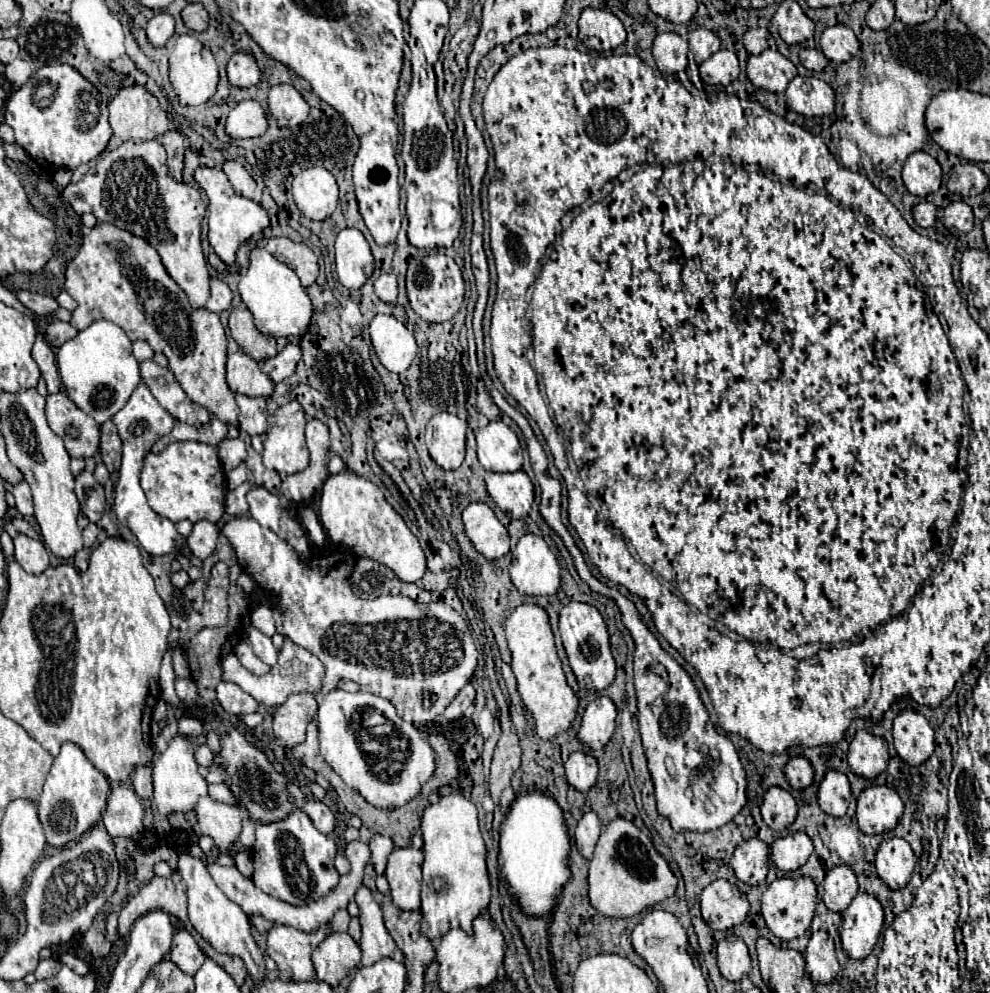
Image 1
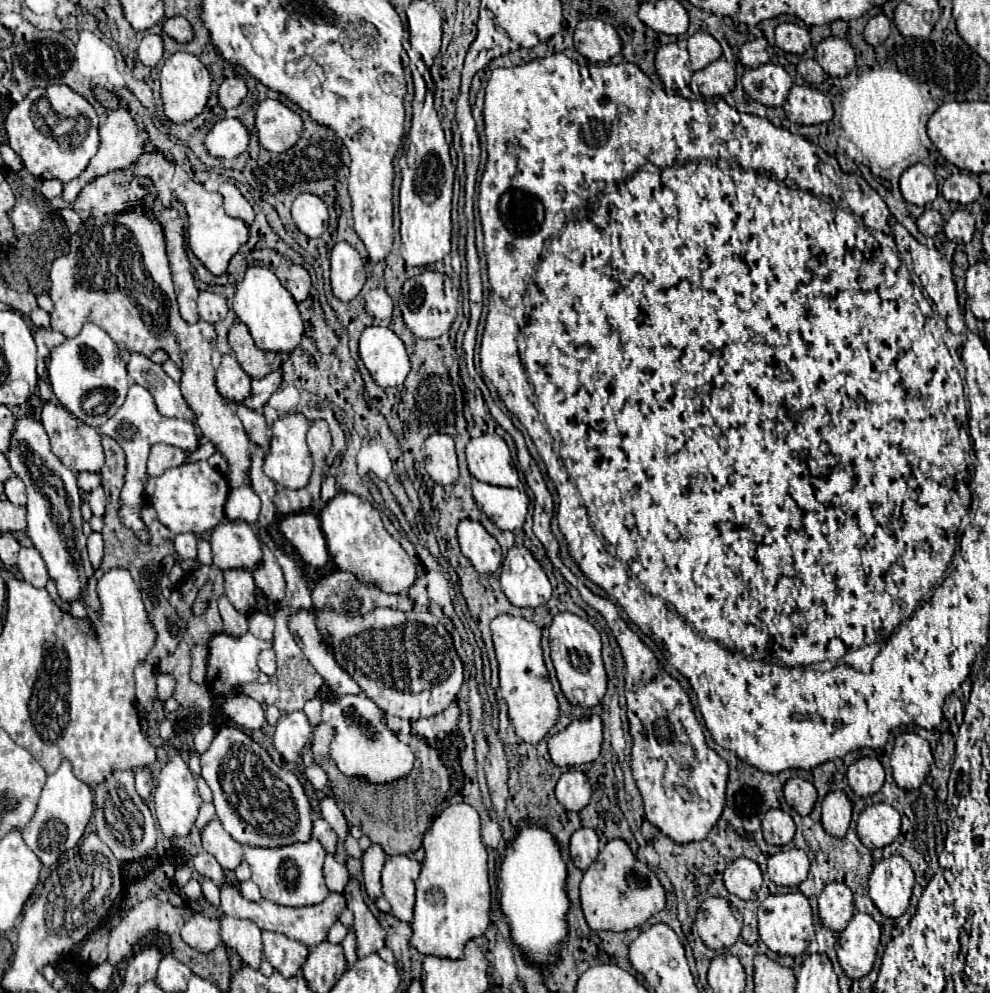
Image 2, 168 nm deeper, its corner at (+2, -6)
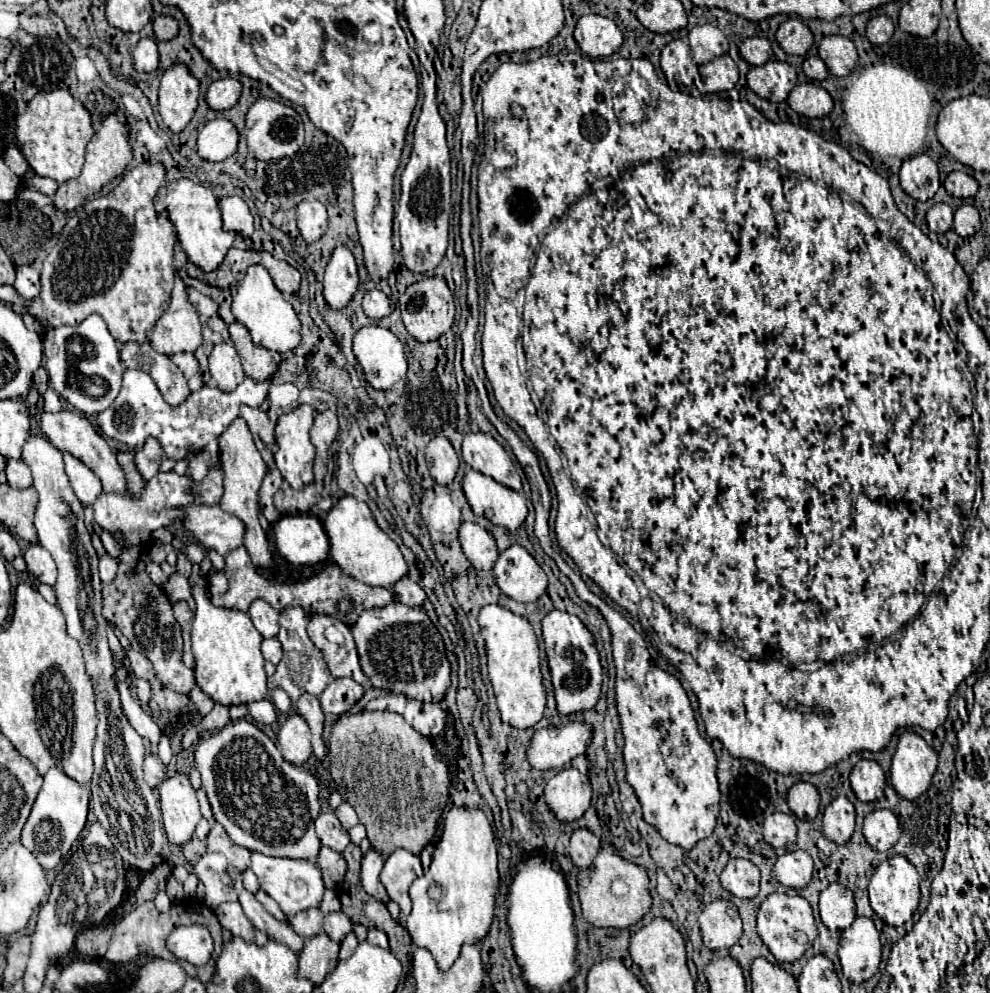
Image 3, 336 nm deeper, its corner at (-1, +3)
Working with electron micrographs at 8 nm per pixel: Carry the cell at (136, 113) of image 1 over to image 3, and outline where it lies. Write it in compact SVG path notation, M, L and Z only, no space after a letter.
M108 115L102 121L102 127L94 133L94 137L88 143L86 163L82 167L80 177L70 179L58 187L58 191L54 195L54 207L62 213L74 211L78 205L82 205L86 201L86 197L98 193L104 185L108 185L110 179L120 177L130 161L132 161L132 149L130 149L130 141L128 141L128 129L124 123L118 121L116 115Z

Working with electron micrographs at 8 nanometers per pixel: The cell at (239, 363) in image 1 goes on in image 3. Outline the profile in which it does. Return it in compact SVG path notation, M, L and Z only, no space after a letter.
M230 341L214 345L212 353L208 355L208 367L214 383L222 391L234 391L238 383L246 377L240 365L240 357Z

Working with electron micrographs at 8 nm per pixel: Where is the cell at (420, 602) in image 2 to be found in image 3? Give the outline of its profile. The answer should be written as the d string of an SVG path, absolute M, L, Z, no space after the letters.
M402 577L398 583L394 583L392 593L396 593L398 603L404 603L408 607L422 607L422 603L426 599L424 589L408 577Z

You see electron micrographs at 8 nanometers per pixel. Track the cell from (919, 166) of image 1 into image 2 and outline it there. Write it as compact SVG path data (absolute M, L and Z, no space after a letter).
M913 164L901 174L901 194L909 204L927 208L937 198L937 182L925 164Z

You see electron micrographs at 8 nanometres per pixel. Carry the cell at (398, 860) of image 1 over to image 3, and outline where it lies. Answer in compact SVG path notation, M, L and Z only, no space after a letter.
M396 849L384 861L380 881L386 887L390 899L400 905L404 917L408 917L412 905L408 897L408 887L421 874L423 874L423 867L419 856L412 855L406 849Z

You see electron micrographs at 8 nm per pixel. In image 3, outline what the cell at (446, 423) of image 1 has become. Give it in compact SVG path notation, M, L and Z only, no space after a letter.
M436 437L426 447L426 463L430 477L440 485L450 485L458 471L458 455L448 439Z

